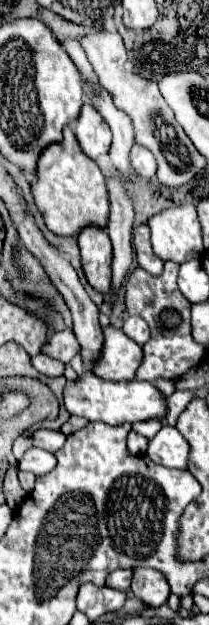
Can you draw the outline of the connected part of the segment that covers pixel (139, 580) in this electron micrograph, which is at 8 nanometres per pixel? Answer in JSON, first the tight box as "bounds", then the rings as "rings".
{"bounds":[133,568,169,606],"rings":[[[133,568],[133,594],[147,606],[161,606],[169,596],[169,584],[161,572],[153,568]]]}

